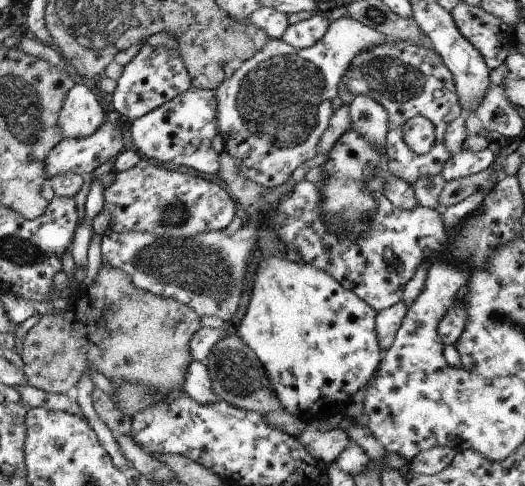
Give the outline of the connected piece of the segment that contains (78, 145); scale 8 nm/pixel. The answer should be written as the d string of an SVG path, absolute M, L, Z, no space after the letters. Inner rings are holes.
M115 116L107 119L107 121L93 134L86 138L70 138L62 139L48 153L44 159L44 175L47 181L52 177L67 172L79 174L82 177L87 177L93 170L96 170L102 163L113 159L123 151L123 135L121 128L116 122Z

